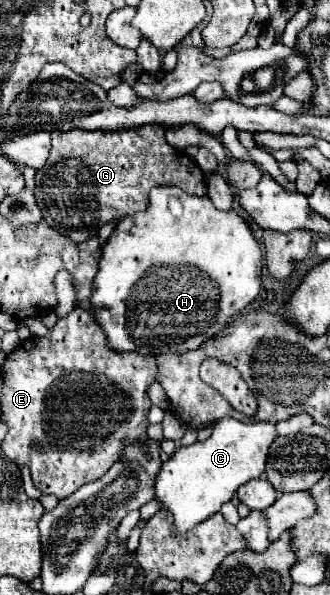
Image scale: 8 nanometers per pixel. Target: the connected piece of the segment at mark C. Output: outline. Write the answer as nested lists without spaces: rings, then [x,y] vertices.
[[[225,416],[223,420],[217,420],[213,434],[205,442],[177,448],[173,458],[163,462],[155,482],[155,498],[173,514],[175,532],[183,534],[191,530],[197,522],[219,512],[239,486],[259,478],[265,472],[267,452],[275,436],[275,422],[243,424]]]

